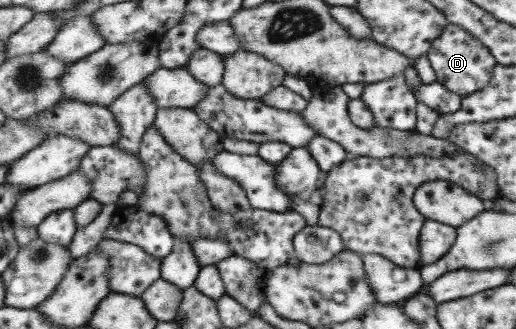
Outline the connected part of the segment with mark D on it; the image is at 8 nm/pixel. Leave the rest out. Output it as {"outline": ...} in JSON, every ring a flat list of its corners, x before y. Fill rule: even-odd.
{"outline":[[450,23,443,28,436,39,433,39,425,56,434,70,435,82,462,97,474,93,488,84,492,77,493,67,497,64,481,40,464,31,459,25]]}

